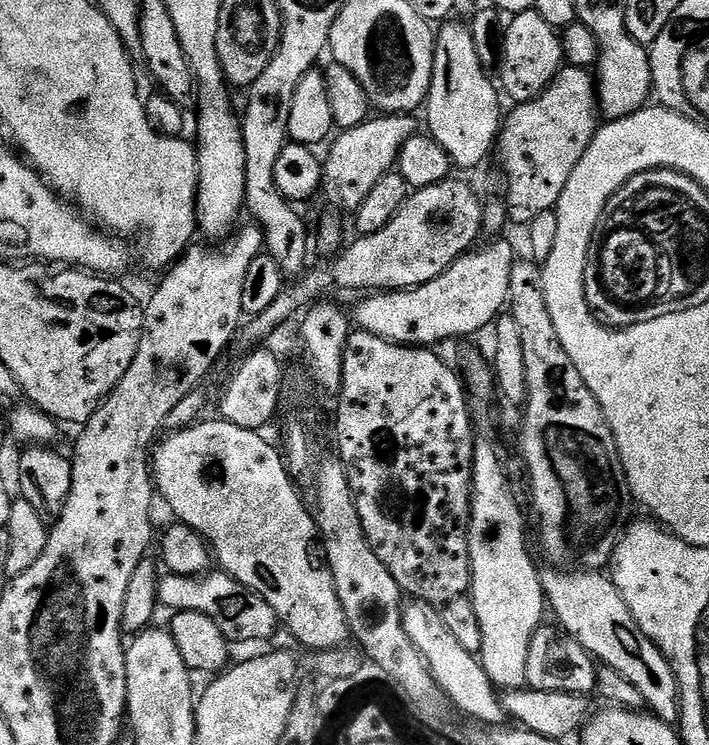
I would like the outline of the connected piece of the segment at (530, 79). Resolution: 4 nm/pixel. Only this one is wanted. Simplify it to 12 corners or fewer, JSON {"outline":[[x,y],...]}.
{"outline":[[534,10],[507,21],[499,87],[524,104],[565,63],[561,33]]}

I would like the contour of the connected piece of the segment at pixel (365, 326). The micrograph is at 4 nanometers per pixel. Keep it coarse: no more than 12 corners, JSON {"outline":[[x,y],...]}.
{"outline":[[496,238],[417,288],[365,295],[391,344],[472,336],[505,311],[518,253]]}

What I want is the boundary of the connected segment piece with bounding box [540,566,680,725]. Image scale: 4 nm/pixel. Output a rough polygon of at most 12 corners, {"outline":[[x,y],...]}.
{"outline":[[548,566],[555,623],[680,719],[674,670],[642,634],[611,579]]}

